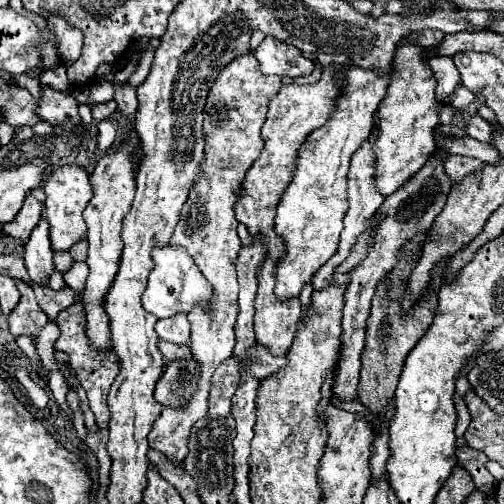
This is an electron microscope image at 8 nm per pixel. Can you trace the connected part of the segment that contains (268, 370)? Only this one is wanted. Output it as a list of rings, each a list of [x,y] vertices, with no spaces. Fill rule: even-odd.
[[[255,344],[251,349],[251,374],[261,378],[267,378],[269,374],[277,372],[279,368],[283,368],[287,364],[285,356],[273,356],[267,348]]]

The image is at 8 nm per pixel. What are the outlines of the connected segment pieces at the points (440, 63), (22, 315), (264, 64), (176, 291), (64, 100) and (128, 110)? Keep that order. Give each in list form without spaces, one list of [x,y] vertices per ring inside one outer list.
[[[433,56],[429,60],[429,66],[437,78],[437,98],[443,102],[455,90],[455,86],[461,84],[459,72],[451,56]]]
[[[17,280],[17,288],[21,292],[21,304],[17,304],[17,308],[9,316],[9,332],[15,338],[17,336],[37,336],[49,320],[45,312],[41,312],[41,308],[37,306],[33,290],[21,284],[19,280]]]
[[[265,36],[265,40],[255,50],[255,58],[263,74],[297,78],[297,76],[309,76],[315,68],[313,62],[305,58],[299,48],[293,48],[287,42],[275,40],[273,36]]]
[[[165,246],[165,248],[153,248],[153,262],[155,268],[149,274],[149,284],[141,296],[143,308],[157,318],[169,318],[179,312],[187,314],[195,304],[203,304],[205,308],[211,302],[211,284],[205,280],[197,264],[193,264],[191,256],[183,252],[183,248],[177,246]]]
[[[41,86],[41,90],[43,96],[39,98],[37,112],[39,116],[43,116],[43,120],[63,128],[81,128],[81,118],[77,112],[79,104],[71,94],[57,92],[47,86]]]
[[[125,84],[115,92],[115,100],[117,100],[117,110],[125,112],[125,116],[133,116],[137,112],[137,92],[135,86]]]

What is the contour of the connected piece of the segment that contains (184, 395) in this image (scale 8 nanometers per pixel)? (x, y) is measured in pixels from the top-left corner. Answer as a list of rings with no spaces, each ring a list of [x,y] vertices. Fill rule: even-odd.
[[[173,360],[167,364],[163,376],[155,386],[155,400],[161,406],[185,408],[189,398],[195,394],[199,384],[199,362],[191,360]]]

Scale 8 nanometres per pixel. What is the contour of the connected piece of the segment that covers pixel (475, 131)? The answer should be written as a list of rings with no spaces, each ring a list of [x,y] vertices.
[[[473,116],[473,120],[469,120],[467,124],[467,134],[479,142],[489,142],[493,140],[493,130],[491,124],[487,120],[483,120],[481,116]]]

